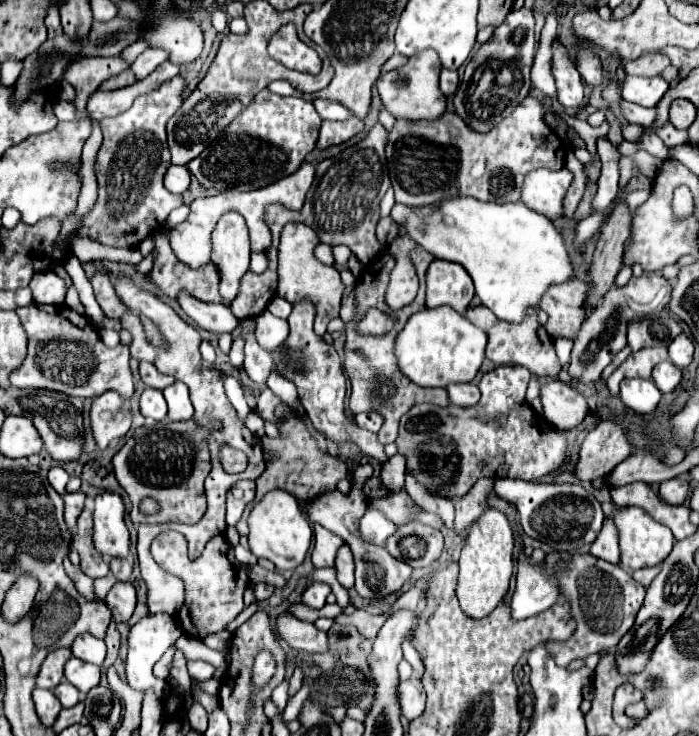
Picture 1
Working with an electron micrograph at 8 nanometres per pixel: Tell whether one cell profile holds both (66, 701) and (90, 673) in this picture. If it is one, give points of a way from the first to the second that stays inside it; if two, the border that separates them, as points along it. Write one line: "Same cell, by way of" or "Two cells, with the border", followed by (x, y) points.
Two cells, with the border (64, 680), (67, 680), (69, 683), (71, 683), (71, 685), (74, 685), (80, 691), (80, 694), (82, 696)

